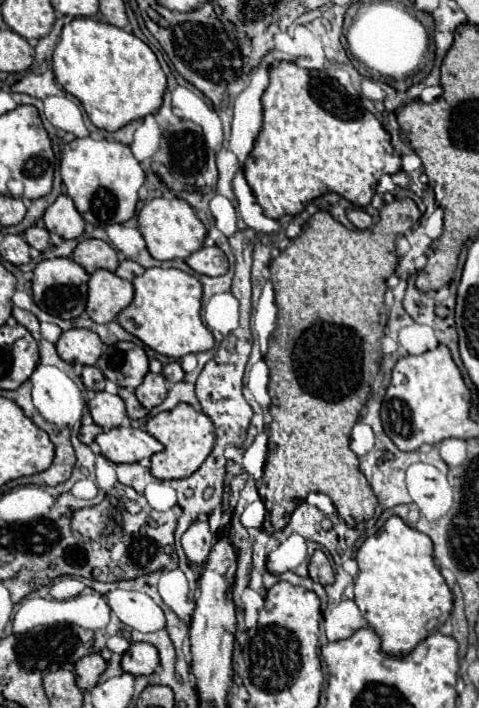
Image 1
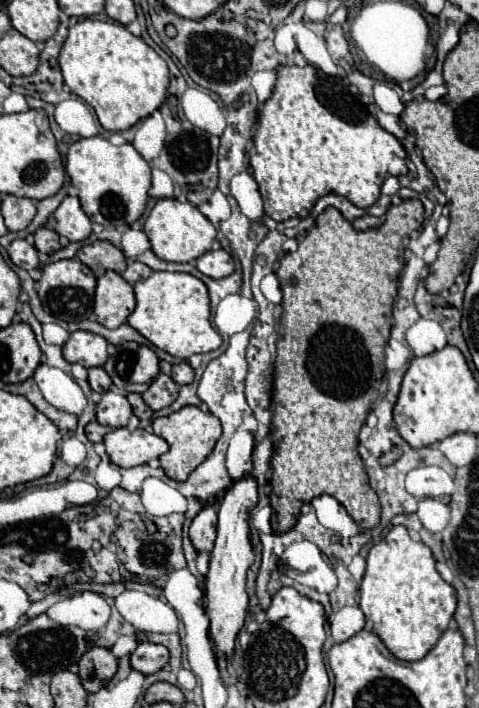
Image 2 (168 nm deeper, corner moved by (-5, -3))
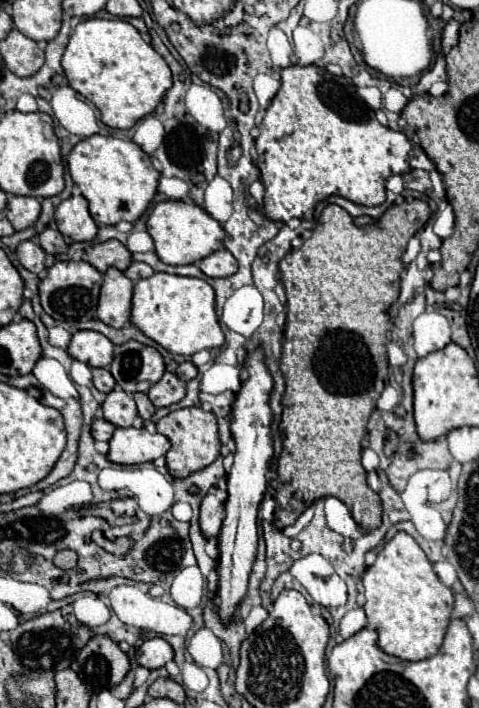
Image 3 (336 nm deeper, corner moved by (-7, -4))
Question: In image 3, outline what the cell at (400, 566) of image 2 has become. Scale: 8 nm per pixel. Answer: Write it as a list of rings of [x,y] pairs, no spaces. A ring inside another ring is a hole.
[[[398,531],[382,547],[374,565],[364,571],[362,583],[368,629],[378,633],[382,651],[404,661],[422,661],[440,649],[454,609],[454,595],[438,579],[426,553],[408,533]]]

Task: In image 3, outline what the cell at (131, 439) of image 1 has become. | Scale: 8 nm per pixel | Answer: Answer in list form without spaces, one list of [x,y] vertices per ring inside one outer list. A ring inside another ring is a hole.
[[[118,427],[110,439],[108,459],[118,465],[140,465],[148,461],[156,461],[166,455],[170,449],[170,441],[160,433],[148,433],[146,429],[134,427]]]

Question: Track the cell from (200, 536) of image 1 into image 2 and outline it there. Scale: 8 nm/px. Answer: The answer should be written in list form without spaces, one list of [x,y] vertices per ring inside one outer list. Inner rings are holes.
[[[204,506],[190,526],[190,540],[198,552],[210,552],[216,540],[216,506]]]

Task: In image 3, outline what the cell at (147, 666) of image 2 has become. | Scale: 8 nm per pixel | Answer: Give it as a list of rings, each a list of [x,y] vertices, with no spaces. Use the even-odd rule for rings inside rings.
[[[154,637],[154,639],[146,639],[140,649],[136,651],[136,661],[138,665],[146,667],[146,669],[158,669],[164,667],[164,663],[174,659],[174,651],[172,647],[162,639],[162,637]]]

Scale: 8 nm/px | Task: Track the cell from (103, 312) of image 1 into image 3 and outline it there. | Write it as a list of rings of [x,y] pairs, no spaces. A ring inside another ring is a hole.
[[[110,267],[104,273],[98,301],[98,317],[102,323],[120,329],[130,321],[132,287],[132,281],[120,269]]]

